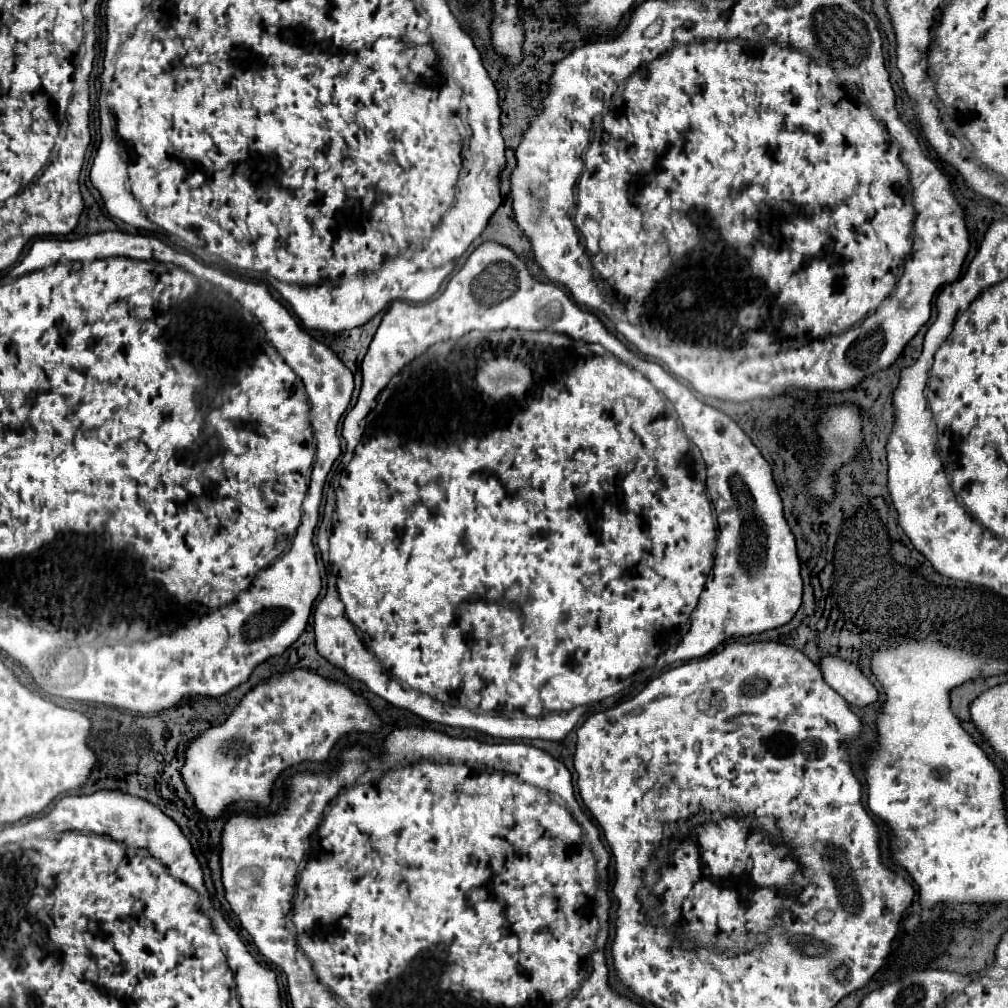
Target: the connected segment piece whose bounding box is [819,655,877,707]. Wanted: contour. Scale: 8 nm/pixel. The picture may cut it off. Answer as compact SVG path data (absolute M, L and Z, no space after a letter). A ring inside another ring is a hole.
M825 655L819 661L819 669L825 681L851 705L869 705L877 701L877 689L869 679L849 661L833 655Z

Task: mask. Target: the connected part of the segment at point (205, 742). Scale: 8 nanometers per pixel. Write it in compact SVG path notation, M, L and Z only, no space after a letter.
M299 669L285 675L273 675L267 683L259 683L253 691L249 691L223 725L211 727L203 731L195 741L191 741L187 749L187 761L181 773L187 791L195 799L195 807L211 819L219 817L231 803L241 799L267 807L271 803L272 789L279 784L277 781L281 780L283 771L303 761L325 761L339 737L351 731L375 731L379 725L381 721L367 705L367 701L355 695L347 685L323 679L321 675L309 669Z

